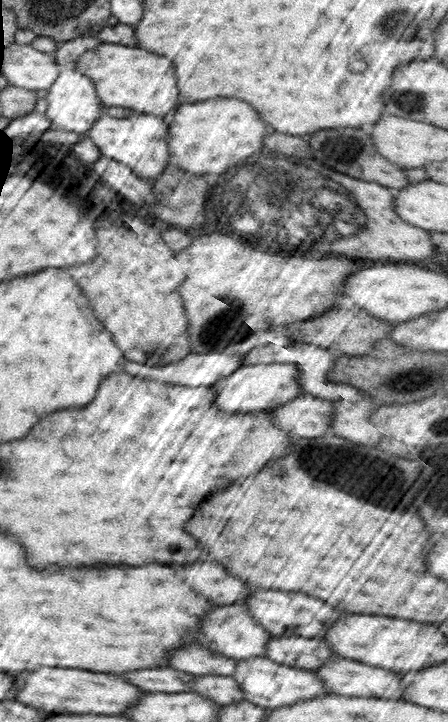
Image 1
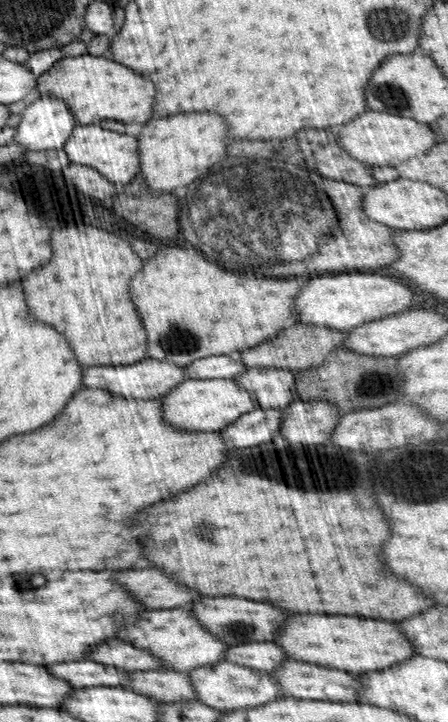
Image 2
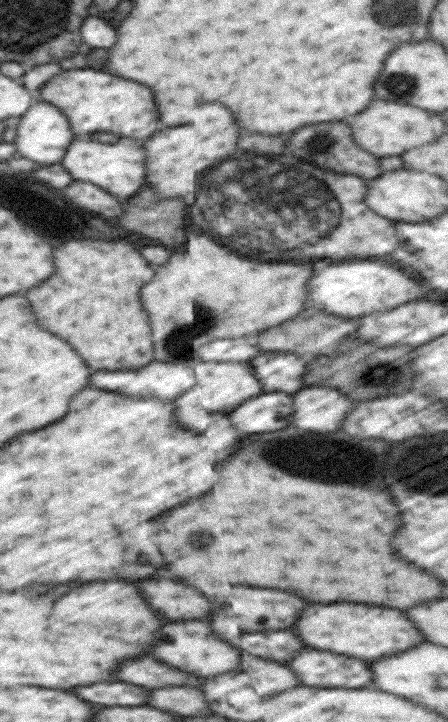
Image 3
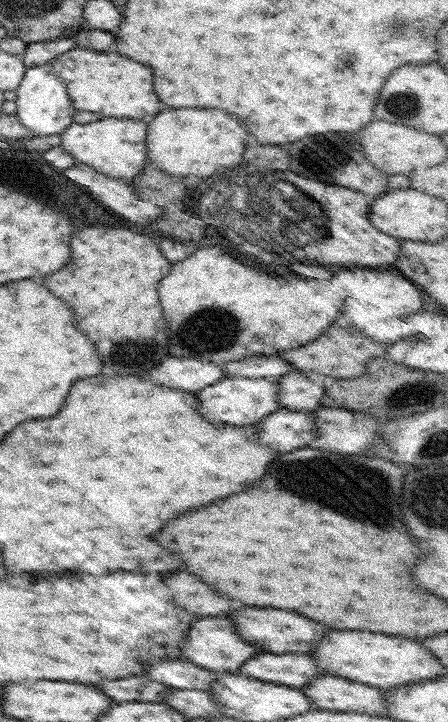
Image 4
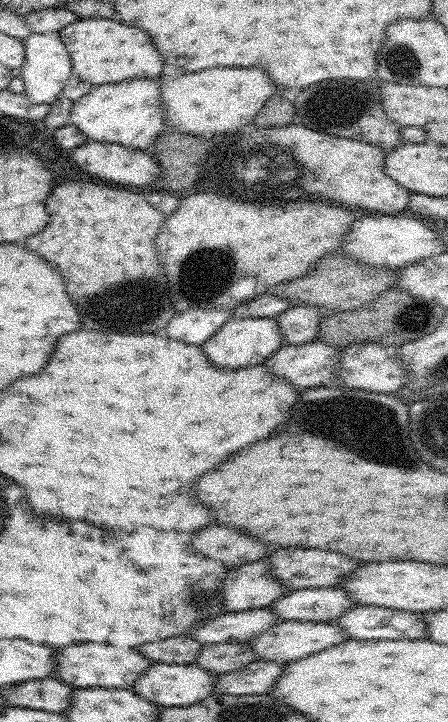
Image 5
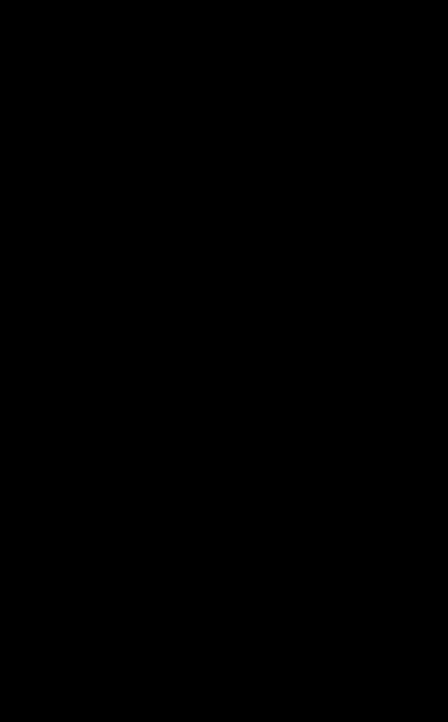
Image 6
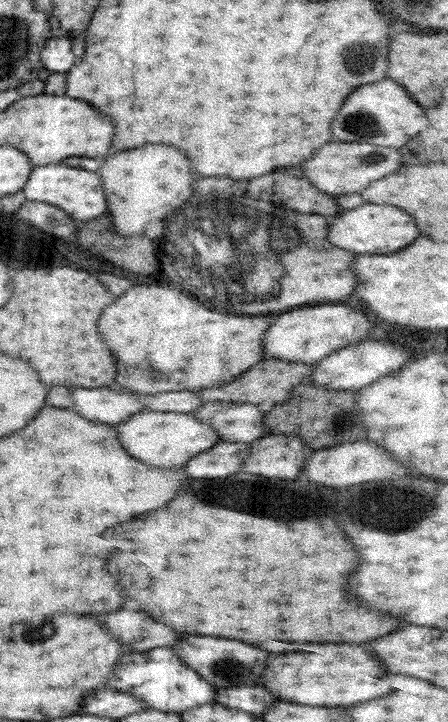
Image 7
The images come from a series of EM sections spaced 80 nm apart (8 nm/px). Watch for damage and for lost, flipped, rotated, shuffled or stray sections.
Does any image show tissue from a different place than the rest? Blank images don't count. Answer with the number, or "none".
none

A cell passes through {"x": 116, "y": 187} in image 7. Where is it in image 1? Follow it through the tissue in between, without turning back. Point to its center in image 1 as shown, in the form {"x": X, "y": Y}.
{"x": 208, "y": 136}

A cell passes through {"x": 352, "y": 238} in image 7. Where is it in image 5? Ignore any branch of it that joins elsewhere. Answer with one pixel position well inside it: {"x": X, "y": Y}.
{"x": 432, "y": 169}

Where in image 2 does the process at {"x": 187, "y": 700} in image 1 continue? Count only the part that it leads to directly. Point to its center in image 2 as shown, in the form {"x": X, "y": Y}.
{"x": 103, "y": 706}

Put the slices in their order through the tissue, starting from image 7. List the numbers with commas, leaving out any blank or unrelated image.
7, 2, 3, 1, 4, 5

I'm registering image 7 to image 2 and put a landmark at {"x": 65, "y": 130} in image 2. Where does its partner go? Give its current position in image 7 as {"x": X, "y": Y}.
{"x": 28, "y": 169}

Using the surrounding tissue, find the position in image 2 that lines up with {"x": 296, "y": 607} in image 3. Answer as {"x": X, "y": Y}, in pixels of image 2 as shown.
{"x": 294, "y": 619}

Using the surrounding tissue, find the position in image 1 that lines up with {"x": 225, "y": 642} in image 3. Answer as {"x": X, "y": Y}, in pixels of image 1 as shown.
{"x": 245, "y": 627}

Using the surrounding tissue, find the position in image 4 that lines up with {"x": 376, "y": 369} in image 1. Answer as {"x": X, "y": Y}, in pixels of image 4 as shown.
{"x": 361, "y": 390}

